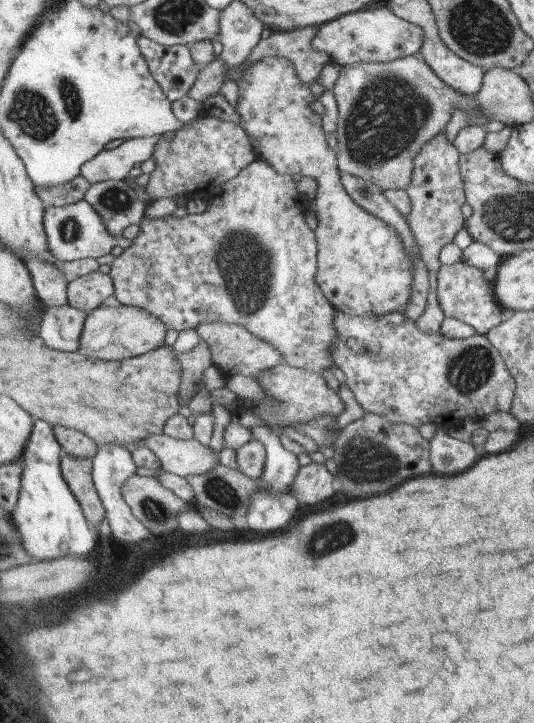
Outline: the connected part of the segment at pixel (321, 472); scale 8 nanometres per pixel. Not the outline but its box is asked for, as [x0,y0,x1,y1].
[290,463,335,506]

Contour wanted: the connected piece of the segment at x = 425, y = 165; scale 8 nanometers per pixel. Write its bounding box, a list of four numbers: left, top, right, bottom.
[405,132,468,334]

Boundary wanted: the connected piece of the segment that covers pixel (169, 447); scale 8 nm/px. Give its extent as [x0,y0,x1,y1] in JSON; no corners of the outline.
[143,433,220,479]

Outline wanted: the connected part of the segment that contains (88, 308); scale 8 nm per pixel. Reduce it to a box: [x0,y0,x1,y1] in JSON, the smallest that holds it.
[68,271,116,313]

